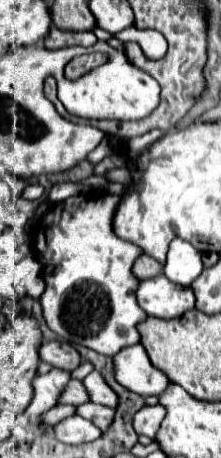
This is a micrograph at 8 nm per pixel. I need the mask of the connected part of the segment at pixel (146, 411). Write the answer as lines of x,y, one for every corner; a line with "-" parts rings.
156,404
156,406
142,406
142,410
138,410
134,414
132,424
138,424
138,422
162,422
164,416
166,416
166,410
160,404

